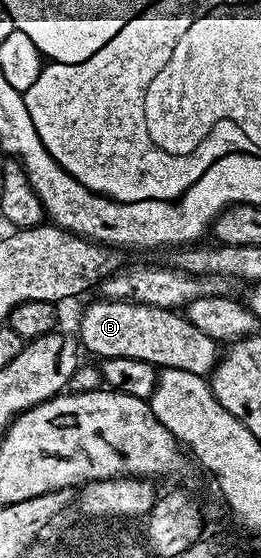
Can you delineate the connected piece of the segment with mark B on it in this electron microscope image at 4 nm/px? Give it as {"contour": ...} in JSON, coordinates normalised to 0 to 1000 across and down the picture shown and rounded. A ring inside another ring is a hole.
{"contour":[[[372,534],[307,566],[299,609],[326,633],[356,631],[360,636],[375,638],[372,642],[402,645],[437,642],[536,643],[613,663],[678,659],[774,676],[793,676],[808,668],[812,661],[828,658],[835,643],[831,611],[812,609],[789,599],[774,599],[774,591],[759,591],[759,584],[728,579],[716,565],[651,552],[517,545],[510,538]]]}

